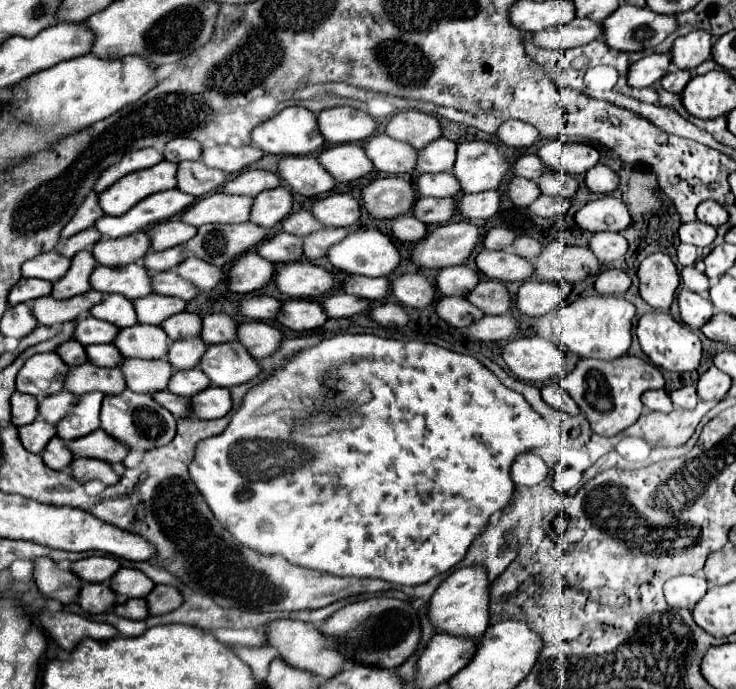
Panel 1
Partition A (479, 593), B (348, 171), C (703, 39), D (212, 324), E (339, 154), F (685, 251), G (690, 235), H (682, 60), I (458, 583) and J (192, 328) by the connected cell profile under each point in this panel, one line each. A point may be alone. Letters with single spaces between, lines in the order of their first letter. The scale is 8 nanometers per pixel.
A I
B E
C H
D
F
G
J

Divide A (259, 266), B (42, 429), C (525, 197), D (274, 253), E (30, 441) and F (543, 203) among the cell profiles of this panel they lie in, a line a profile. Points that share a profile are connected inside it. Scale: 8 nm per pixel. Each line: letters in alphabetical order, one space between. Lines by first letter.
A
B E
C
D
F

